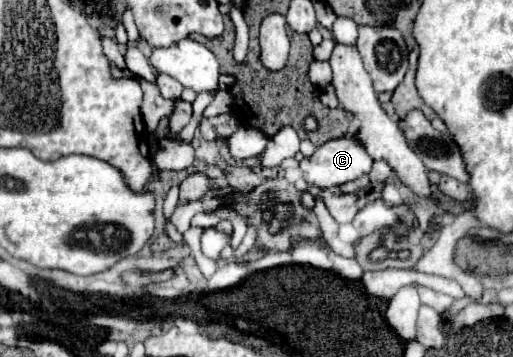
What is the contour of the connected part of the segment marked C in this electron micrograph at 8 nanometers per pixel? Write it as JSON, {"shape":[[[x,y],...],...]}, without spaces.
{"shape":[[[340,137],[326,141],[310,159],[302,159],[300,169],[308,185],[324,189],[370,173],[372,159],[352,137]]]}

